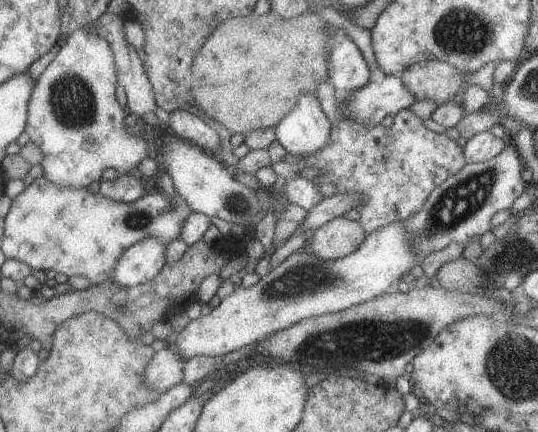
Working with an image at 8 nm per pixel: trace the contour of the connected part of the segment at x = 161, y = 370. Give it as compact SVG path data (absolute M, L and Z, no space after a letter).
M175 347L157 350L146 365L144 382L163 393L181 382L183 363Z

